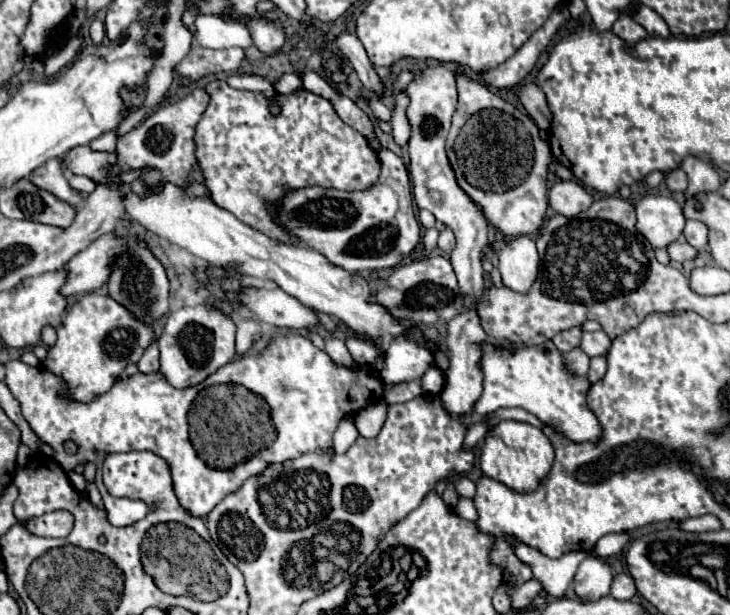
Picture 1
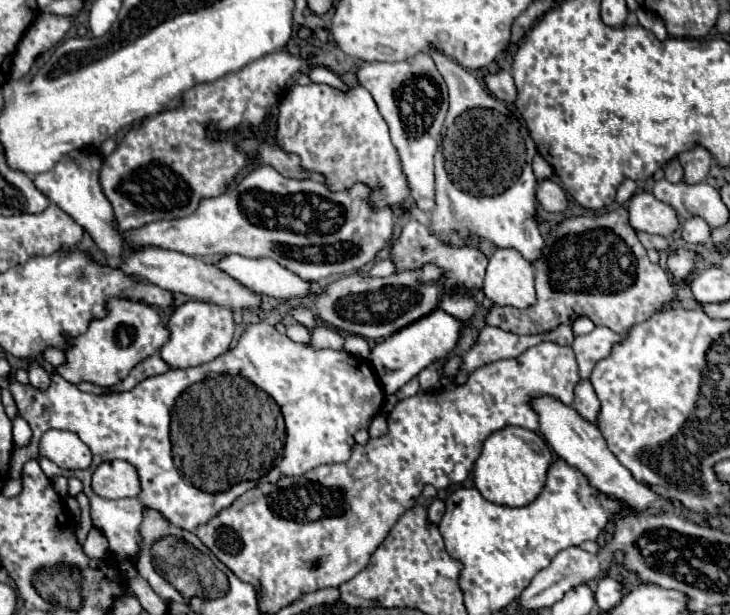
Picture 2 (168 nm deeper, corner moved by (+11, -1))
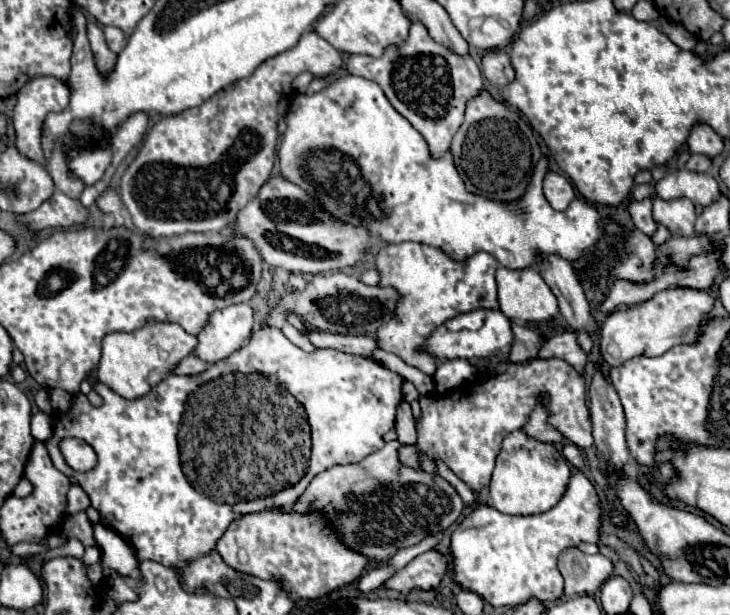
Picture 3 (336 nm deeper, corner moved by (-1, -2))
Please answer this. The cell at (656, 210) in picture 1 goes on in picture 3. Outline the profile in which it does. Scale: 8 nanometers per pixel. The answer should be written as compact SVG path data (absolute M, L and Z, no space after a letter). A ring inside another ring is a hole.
M654 196L652 212L654 212L654 222L666 226L674 238L688 238L694 234L696 214L694 214L694 204L688 202L688 198L662 200Z

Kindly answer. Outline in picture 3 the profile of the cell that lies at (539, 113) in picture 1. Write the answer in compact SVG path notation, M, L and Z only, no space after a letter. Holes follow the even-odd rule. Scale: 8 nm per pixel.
M494 50L494 52L484 54L484 58L482 58L482 74L486 76L486 80L496 90L502 90L504 86L512 84L514 78L516 78L510 56L504 50Z

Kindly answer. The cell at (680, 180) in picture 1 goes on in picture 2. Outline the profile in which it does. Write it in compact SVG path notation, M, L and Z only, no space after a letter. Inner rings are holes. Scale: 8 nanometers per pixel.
M678 159L668 161L666 167L664 167L664 173L666 173L666 179L672 181L672 183L680 183L682 177L684 177L684 169L682 169L682 165L678 163Z

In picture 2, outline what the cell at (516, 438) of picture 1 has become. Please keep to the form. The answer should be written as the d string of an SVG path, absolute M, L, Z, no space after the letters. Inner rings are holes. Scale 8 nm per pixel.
M504 427L484 441L482 455L474 463L474 485L486 501L506 507L524 507L540 495L550 463L552 451L538 433L522 427Z

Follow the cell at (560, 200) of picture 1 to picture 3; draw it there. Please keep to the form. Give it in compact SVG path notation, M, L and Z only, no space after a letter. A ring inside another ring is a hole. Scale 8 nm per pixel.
M556 172L546 174L546 178L544 178L544 196L554 210L566 210L570 206L570 202L576 198L570 180L562 174L556 174Z

